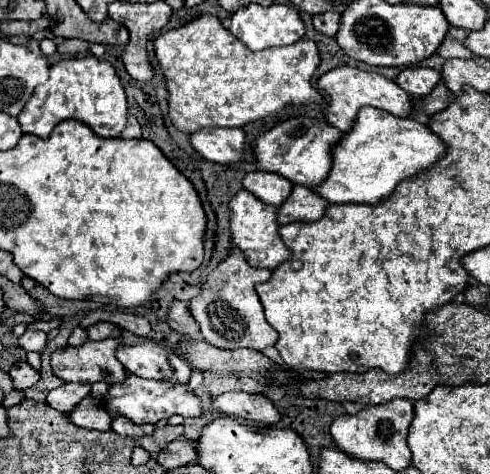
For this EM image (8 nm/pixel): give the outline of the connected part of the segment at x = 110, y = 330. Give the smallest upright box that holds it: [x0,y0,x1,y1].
[87,323,121,341]

